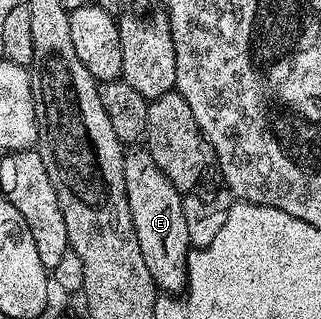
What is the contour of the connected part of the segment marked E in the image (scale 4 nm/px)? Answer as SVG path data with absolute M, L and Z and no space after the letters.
M130 150L126 152L126 161L124 162L124 178L126 182L126 193L128 194L128 202L132 210L132 220L136 226L136 236L140 242L140 250L144 254L144 262L148 262L148 274L152 274L154 283L158 285L159 289L166 294L178 294L187 287L188 284L188 269L190 266L190 253L192 245L188 238L188 222L184 222L184 206L182 205L183 193L179 192L176 186L172 186L172 182L163 172L156 166L156 162L149 154L149 151L142 150L142 152L134 152L138 150Z

